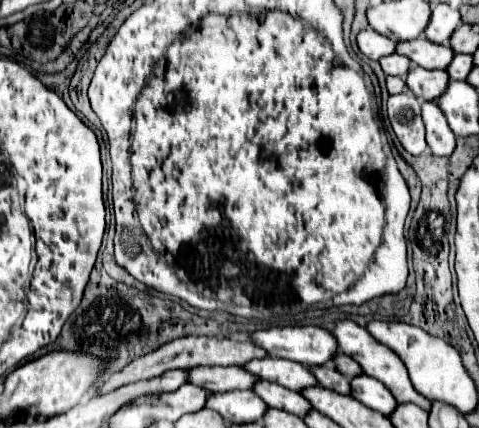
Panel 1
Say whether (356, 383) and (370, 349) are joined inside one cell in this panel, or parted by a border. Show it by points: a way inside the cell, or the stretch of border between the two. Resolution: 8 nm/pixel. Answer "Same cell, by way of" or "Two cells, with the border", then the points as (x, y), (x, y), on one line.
Two cells, with the border (364, 373), (385, 384), (397, 399), (398, 404)

